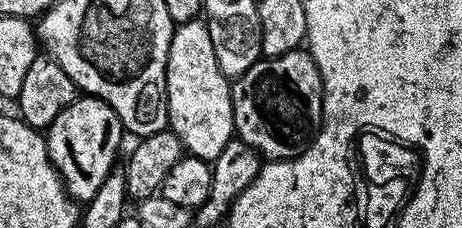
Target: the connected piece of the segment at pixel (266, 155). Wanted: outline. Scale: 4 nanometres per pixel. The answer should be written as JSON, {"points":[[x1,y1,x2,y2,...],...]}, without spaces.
{"points":[[306,49,291,50,276,58,260,58,240,78,231,82,231,103,235,134,249,148,259,153,260,159,285,162,301,156,309,147,319,127,323,125,323,81,317,64]]}

